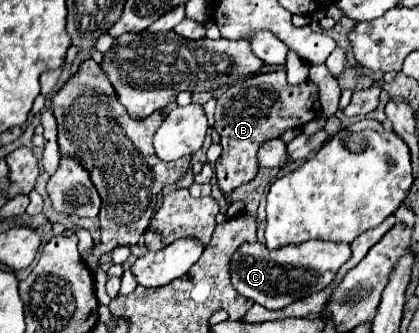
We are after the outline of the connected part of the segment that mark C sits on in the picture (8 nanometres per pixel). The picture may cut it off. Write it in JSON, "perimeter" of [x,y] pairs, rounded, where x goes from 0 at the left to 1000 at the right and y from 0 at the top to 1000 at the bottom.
{"perimeter":[[[735,721],[721,733],[692,733],[687,757],[644,757],[630,733],[582,727],[549,781],[554,859],[582,895],[635,919],[640,931],[668,931],[702,901],[764,877],[797,841],[807,805],[835,775],[835,739],[821,727],[764,727]]]}

